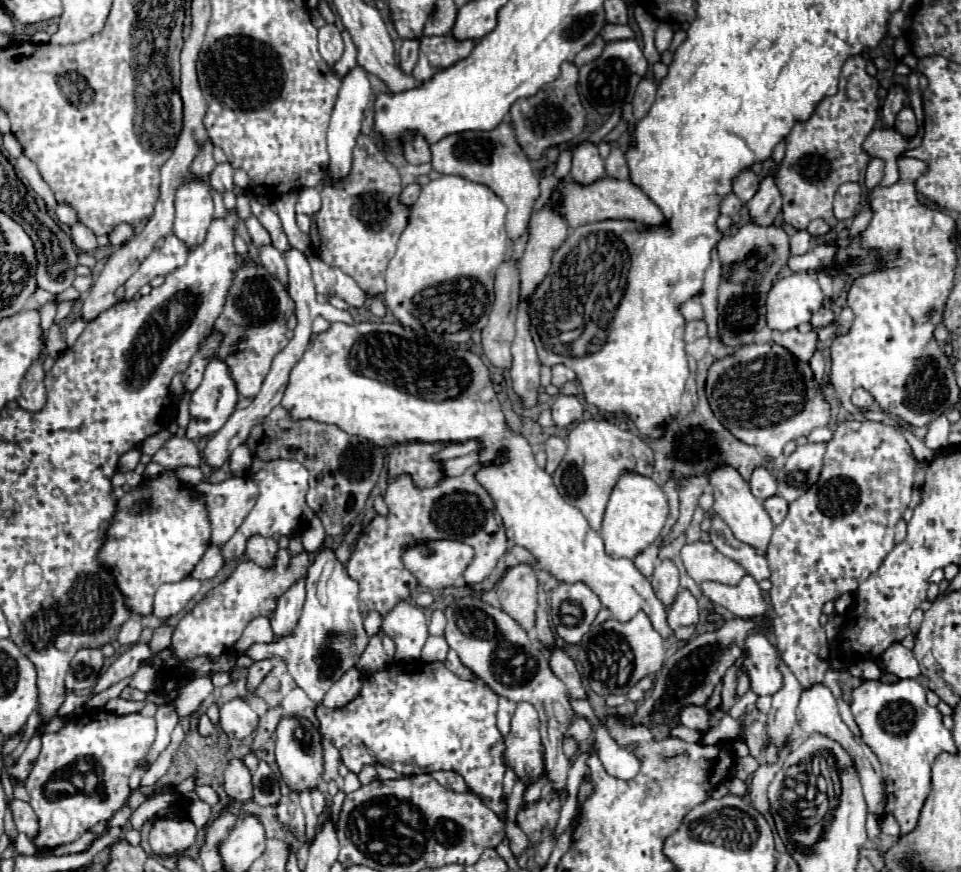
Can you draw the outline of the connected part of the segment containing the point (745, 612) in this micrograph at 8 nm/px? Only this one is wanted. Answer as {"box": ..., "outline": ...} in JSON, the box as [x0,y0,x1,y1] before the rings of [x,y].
{"box":[702,574,770,634],"outline":[[[746,574],[734,586],[726,586],[720,582],[704,582],[702,592],[706,598],[712,600],[714,606],[722,606],[740,618],[752,618],[760,624],[758,626],[760,632],[764,634],[770,632],[768,608],[766,608],[766,602],[762,600],[760,586],[752,576]]]}

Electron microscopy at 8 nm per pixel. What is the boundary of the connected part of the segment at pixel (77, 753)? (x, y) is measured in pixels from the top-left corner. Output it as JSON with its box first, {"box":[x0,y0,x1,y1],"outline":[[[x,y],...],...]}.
{"box":[26,710,156,848],"outline":[[[88,710],[88,714],[84,716],[70,718],[62,730],[54,734],[44,734],[40,758],[26,780],[26,790],[30,794],[30,806],[40,818],[40,834],[34,840],[34,846],[56,848],[62,844],[70,844],[94,824],[108,822],[126,804],[132,792],[128,786],[128,778],[132,770],[140,764],[140,760],[148,754],[154,742],[154,736],[156,736],[154,718],[144,718],[142,714],[118,716],[106,710]]]}

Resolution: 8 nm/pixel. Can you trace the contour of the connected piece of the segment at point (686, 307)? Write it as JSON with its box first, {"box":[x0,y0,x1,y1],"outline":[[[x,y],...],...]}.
{"box":[680,298,704,322],"outline":[[[696,298],[686,300],[686,302],[680,306],[680,312],[682,312],[682,316],[684,316],[688,322],[692,322],[692,320],[700,320],[700,318],[704,316],[704,312],[702,312],[702,304],[700,304]]]}

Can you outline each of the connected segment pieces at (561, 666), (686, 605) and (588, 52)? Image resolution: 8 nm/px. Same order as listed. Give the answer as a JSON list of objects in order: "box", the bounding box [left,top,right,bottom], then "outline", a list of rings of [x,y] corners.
[{"box":[550,648,586,700],"outline":[[[558,648],[552,650],[550,668],[566,684],[570,700],[586,700],[586,690],[582,686],[582,680],[580,680],[580,674],[576,670],[576,664],[572,662],[572,658],[566,652],[562,652]]]},{"box":[668,590,700,640],"outline":[[[682,590],[668,610],[668,624],[674,632],[674,638],[690,640],[696,634],[694,628],[698,624],[698,618],[700,618],[700,612],[698,612],[696,598],[688,590]]]},{"box":[574,36,604,68],"outline":[[[596,36],[582,52],[578,52],[578,56],[576,56],[576,60],[574,60],[574,64],[580,68],[582,64],[588,64],[590,60],[596,60],[600,54],[602,54],[602,48],[604,48],[604,40],[602,40],[602,36]]]}]

